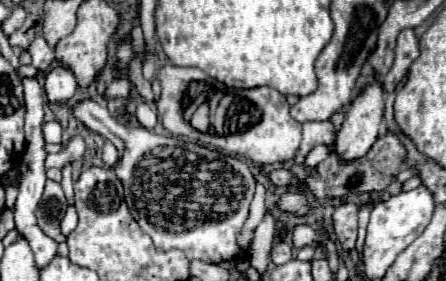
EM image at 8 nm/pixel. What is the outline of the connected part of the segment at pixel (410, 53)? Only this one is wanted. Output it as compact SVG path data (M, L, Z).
M403 29L397 37L397 47L395 47L395 59L391 71L383 77L383 87L387 93L391 93L397 83L409 73L411 63L419 57L419 45L413 29Z

